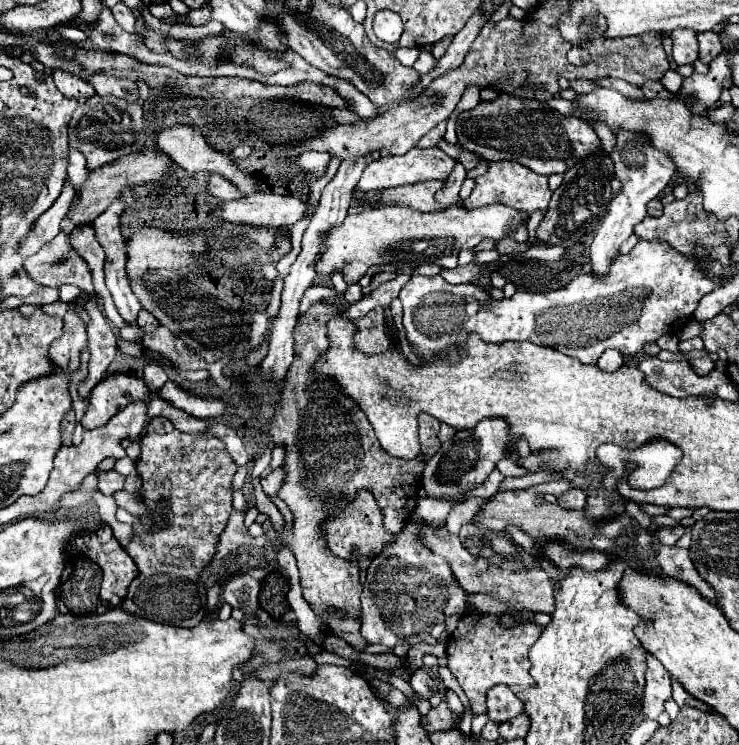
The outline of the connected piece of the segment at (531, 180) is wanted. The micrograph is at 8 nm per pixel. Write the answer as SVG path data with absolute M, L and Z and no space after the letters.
M491 161L489 169L475 179L475 189L463 201L463 207L465 209L477 209L477 207L485 207L485 205L491 205L491 203L501 203L501 205L507 205L511 209L527 213L525 221L521 221L521 225L517 225L517 229L513 231L513 239L517 243L525 243L527 237L529 237L529 231L527 231L529 217L535 211L547 213L549 199L551 199L551 189L547 185L547 177L545 175L533 173L531 169L525 169L521 163L515 163L515 161Z

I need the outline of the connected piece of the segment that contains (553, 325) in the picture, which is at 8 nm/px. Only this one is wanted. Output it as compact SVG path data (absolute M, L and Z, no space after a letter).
M639 239L629 253L613 261L609 275L601 281L593 275L581 275L557 291L517 291L511 299L495 301L472 283L449 285L441 275L411 275L399 299L403 303L407 341L421 361L431 361L439 351L463 343L469 333L479 333L487 343L531 341L583 363L597 363L605 349L635 355L643 351L645 343L683 327L695 313L701 297L715 289L707 277L699 275L699 267L681 257L669 243Z

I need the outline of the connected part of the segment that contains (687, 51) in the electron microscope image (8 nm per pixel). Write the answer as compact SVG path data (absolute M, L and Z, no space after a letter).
M677 29L669 37L673 41L673 61L677 65L697 61L697 33L691 29Z

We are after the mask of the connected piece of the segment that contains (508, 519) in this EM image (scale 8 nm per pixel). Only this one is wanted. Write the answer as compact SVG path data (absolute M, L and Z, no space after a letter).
M543 483L541 485L533 485L529 489L521 489L521 491L505 491L505 493L497 493L479 513L477 523L499 533L505 531L505 527L509 523L521 527L527 535L531 537L563 537L567 541L567 545L571 547L595 547L595 549L615 549L613 545L613 537L617 537L617 533L625 533L625 529L629 529L629 525L639 525L633 517L625 515L625 517L617 517L617 521L605 521L601 525L593 525L593 521L589 521L589 517L585 517L585 509L581 511L569 511L557 503L545 503L545 505L537 505L537 493L543 493Z

